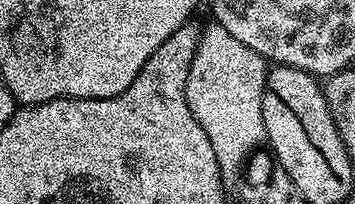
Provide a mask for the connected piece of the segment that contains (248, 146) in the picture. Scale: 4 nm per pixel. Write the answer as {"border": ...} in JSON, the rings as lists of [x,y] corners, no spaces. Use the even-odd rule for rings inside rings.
{"border":[[[210,22],[203,27],[192,66],[188,70],[186,97],[196,122],[204,126],[204,134],[208,134],[208,142],[212,142],[223,177],[230,178],[237,172],[239,175],[246,161],[259,151],[266,139],[262,99],[267,71],[265,57],[249,49],[239,39],[232,38],[224,26]]]}

